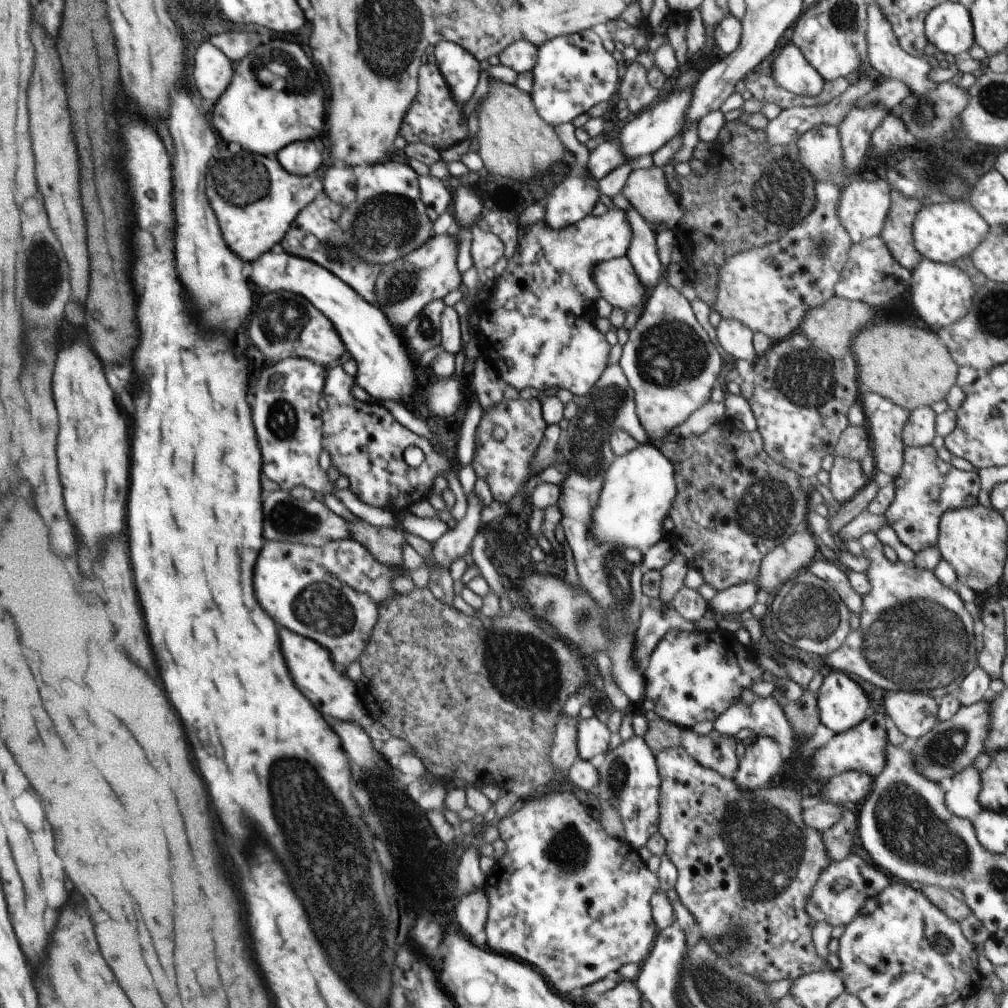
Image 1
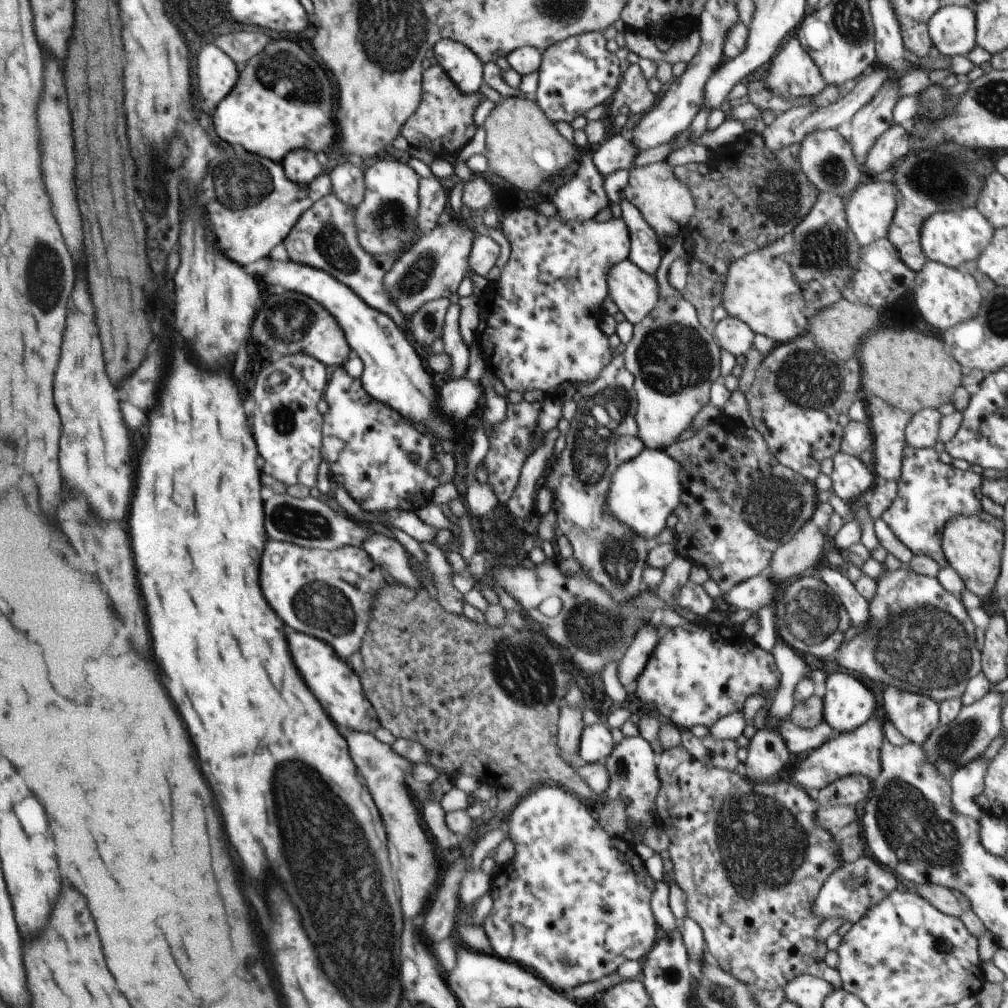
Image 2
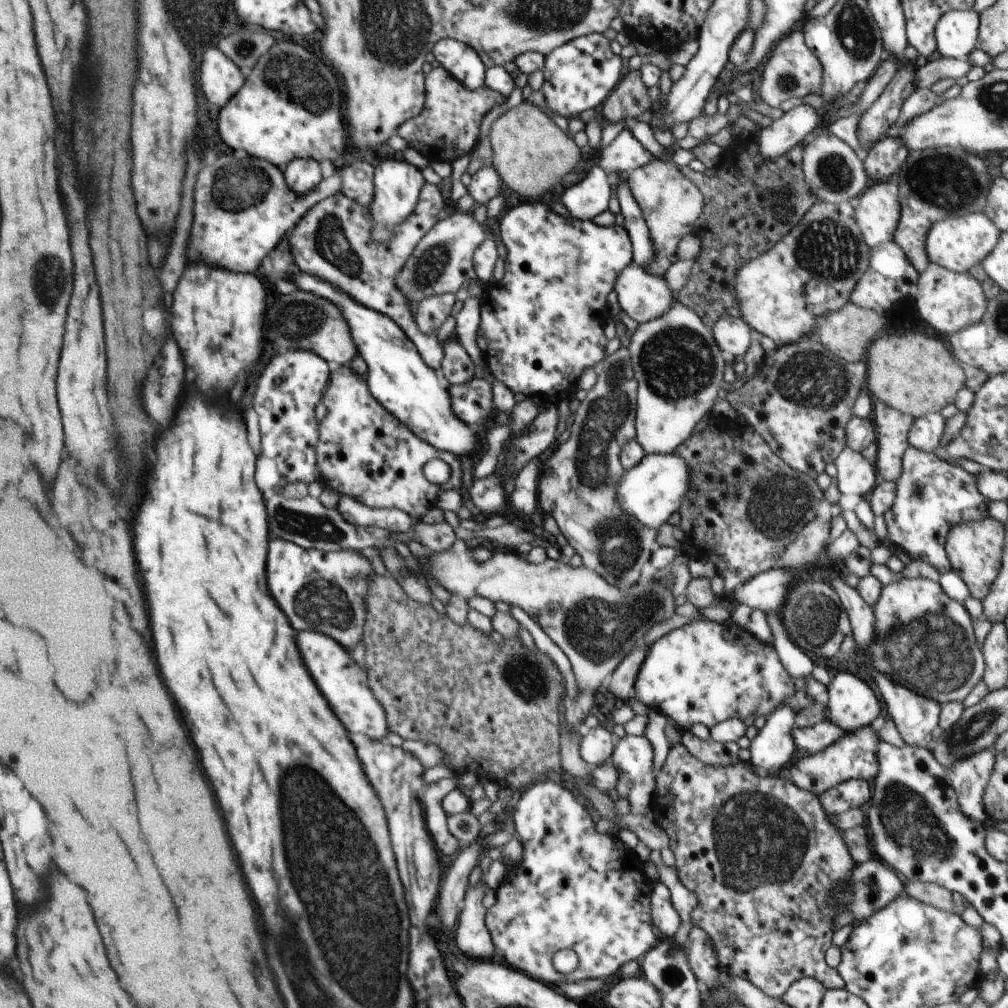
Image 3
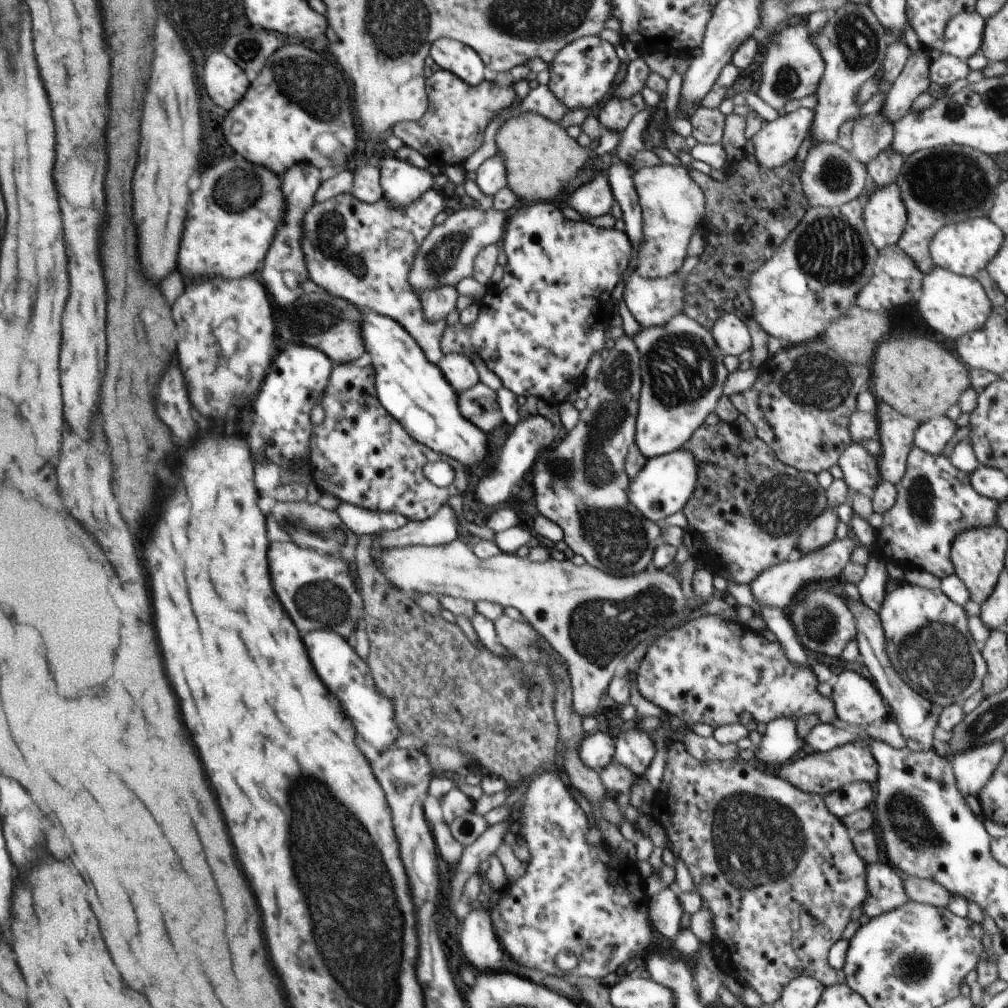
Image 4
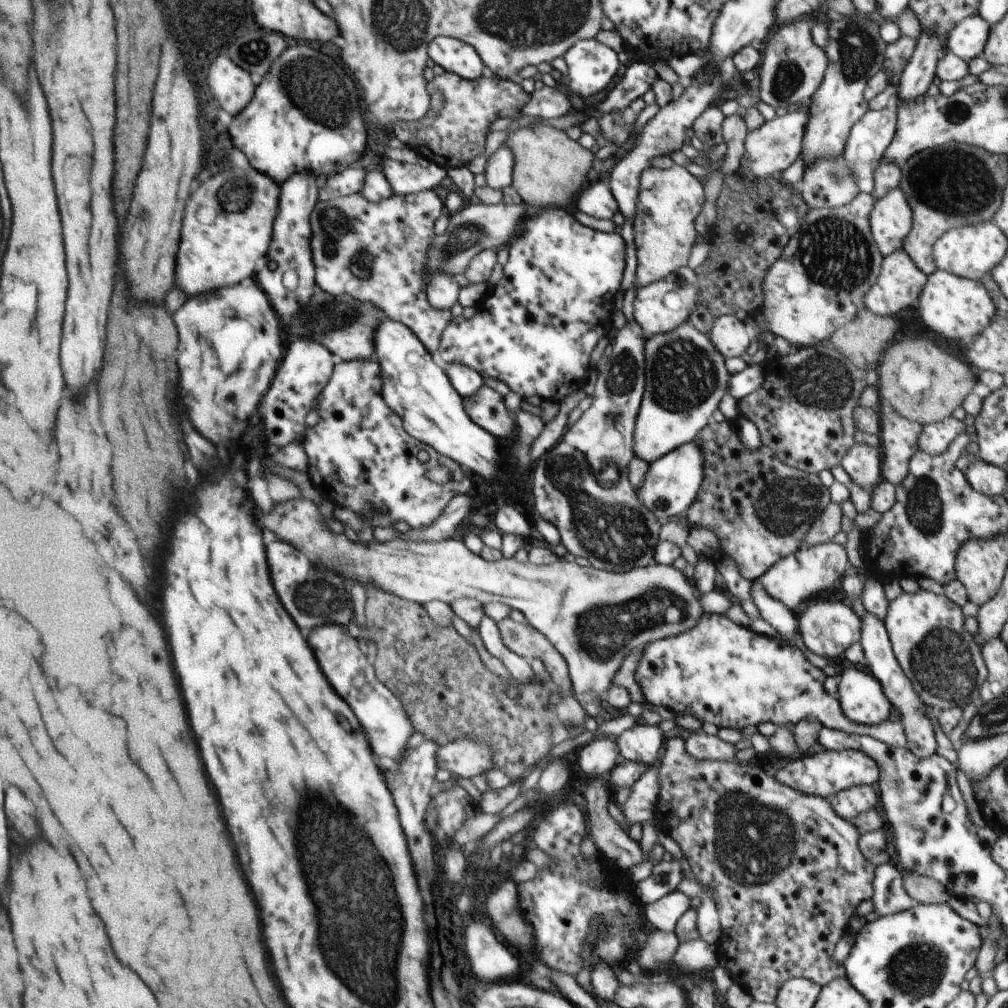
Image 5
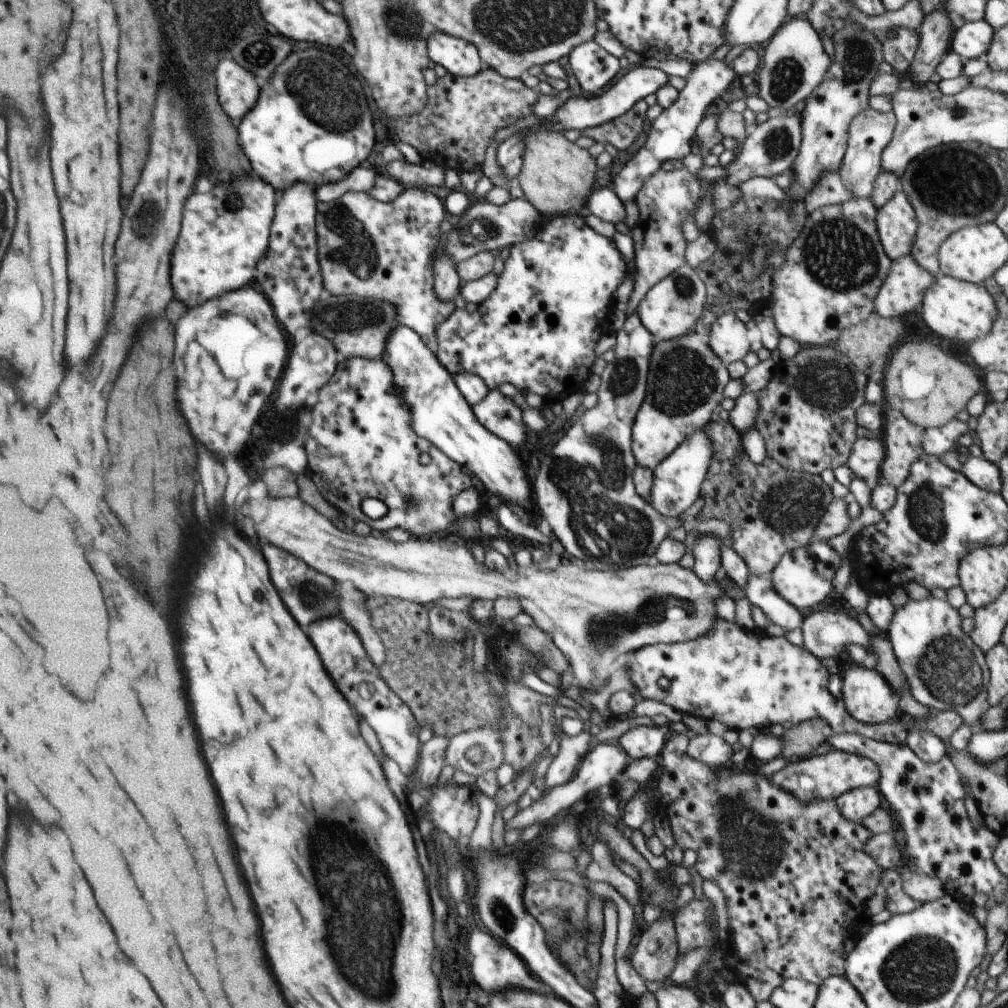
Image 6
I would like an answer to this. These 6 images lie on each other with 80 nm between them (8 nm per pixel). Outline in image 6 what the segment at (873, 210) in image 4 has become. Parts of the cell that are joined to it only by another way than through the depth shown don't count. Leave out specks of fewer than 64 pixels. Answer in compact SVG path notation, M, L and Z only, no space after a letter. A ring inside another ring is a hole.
M903 191L896 192L882 208L877 209L878 238L891 260L910 255L916 228L918 224L914 208Z

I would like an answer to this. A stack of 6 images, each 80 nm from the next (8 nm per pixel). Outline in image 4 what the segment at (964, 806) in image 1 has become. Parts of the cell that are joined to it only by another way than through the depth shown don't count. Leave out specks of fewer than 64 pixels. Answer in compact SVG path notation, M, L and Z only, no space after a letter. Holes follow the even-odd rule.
M1002 739L994 740L990 744L958 752L950 759L956 778L956 788L964 796L970 812L976 818L983 817L980 807L980 790L986 786L986 782L996 771L1006 752L1005 748Z

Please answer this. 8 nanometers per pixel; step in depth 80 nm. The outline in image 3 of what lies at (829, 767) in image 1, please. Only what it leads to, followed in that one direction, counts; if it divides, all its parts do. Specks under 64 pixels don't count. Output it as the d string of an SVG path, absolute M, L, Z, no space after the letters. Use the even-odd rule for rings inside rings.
M864 726L852 733L845 733L840 740L832 742L830 746L816 752L801 760L796 760L788 767L788 772L784 776L788 778L797 788L820 795L834 788L839 783L846 780L863 779L870 783L877 778L879 765L877 760L878 732L872 726Z

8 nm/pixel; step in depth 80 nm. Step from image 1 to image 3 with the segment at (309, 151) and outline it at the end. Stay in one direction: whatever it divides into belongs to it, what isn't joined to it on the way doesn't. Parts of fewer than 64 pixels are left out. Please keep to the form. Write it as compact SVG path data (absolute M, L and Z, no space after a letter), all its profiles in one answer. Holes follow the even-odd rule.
M294 158L283 171L286 184L292 188L292 192L304 196L310 192L316 184L320 184L323 175L320 164L312 158Z

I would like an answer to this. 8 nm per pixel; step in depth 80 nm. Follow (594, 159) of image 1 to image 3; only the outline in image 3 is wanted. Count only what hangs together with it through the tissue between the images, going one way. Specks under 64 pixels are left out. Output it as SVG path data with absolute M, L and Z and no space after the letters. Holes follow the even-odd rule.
M626 127L608 148L600 149L598 166L611 177L620 172L630 175L636 168L655 159Z

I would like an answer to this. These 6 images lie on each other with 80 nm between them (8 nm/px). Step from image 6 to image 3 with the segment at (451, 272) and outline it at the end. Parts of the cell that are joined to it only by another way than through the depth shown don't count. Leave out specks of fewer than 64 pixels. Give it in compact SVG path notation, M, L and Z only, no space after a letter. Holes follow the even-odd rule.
M450 293L430 296L422 300L413 308L414 322L416 322L418 330L426 336L434 334L451 316L456 302L455 294Z

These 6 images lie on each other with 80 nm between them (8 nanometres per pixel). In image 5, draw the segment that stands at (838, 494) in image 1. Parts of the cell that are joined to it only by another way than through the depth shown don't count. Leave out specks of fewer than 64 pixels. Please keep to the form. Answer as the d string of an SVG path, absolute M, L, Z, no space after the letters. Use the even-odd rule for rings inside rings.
M855 443L841 465L854 484L864 488L868 494L881 482L881 452L868 444Z

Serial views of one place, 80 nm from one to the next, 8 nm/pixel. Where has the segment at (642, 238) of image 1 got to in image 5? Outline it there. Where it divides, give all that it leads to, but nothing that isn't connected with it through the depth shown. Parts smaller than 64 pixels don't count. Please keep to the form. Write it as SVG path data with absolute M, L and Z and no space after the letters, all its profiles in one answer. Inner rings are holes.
M700 69L689 81L685 82L685 90L678 100L671 101L667 106L661 107L660 111L643 128L644 132L638 138L637 146L624 158L619 160L610 172L608 181L609 189L618 204L619 211L625 218L636 216L636 204L639 194L640 174L651 168L650 162L656 156L669 156L672 152L680 151L688 140L685 138L686 132L692 129L694 120L714 104L716 96L725 89L724 82L720 78L720 73L712 72L706 74L706 70Z

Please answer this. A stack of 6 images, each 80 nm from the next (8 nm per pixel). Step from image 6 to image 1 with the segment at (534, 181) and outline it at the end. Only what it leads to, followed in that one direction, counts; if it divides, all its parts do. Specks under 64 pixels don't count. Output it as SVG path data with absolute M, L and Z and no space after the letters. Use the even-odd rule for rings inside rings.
M490 78L489 87L490 93L480 109L477 132L478 154L488 172L507 176L516 182L528 182L534 174L560 163L566 154L566 145L558 138L555 127L538 114L530 93L494 78Z

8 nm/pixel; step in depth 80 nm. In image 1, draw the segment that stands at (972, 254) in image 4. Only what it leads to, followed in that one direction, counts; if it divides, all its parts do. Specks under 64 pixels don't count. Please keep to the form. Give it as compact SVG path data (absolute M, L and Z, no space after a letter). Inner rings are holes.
M950 201L924 207L917 212L913 224L914 246L924 259L952 265L971 252L984 240L989 224L970 202Z

